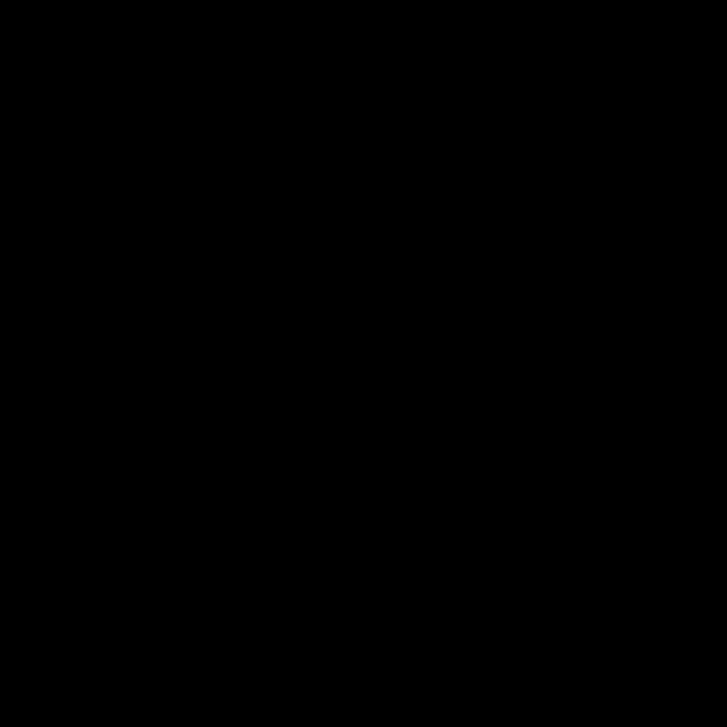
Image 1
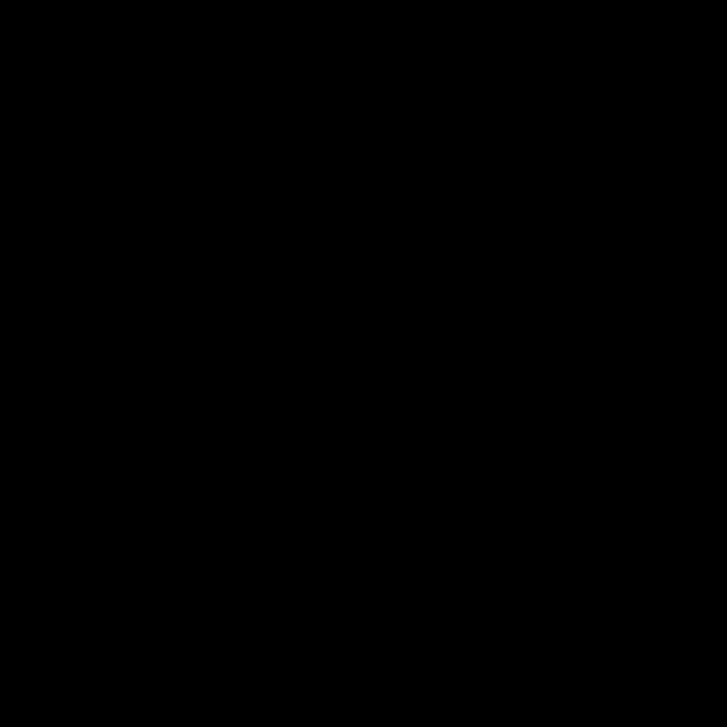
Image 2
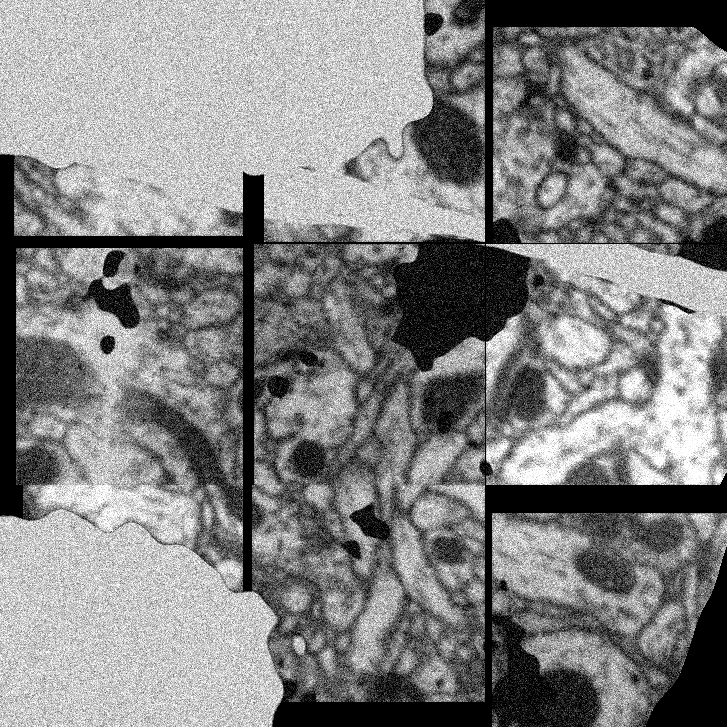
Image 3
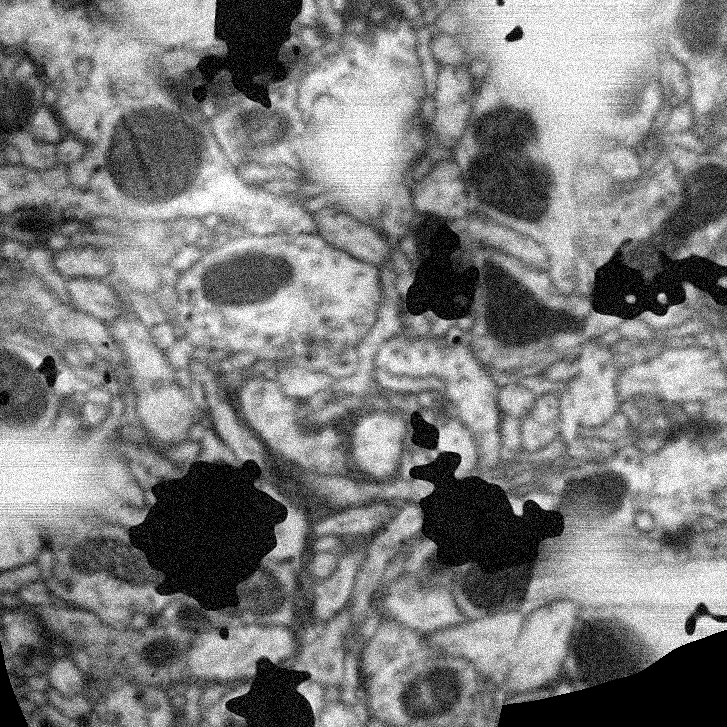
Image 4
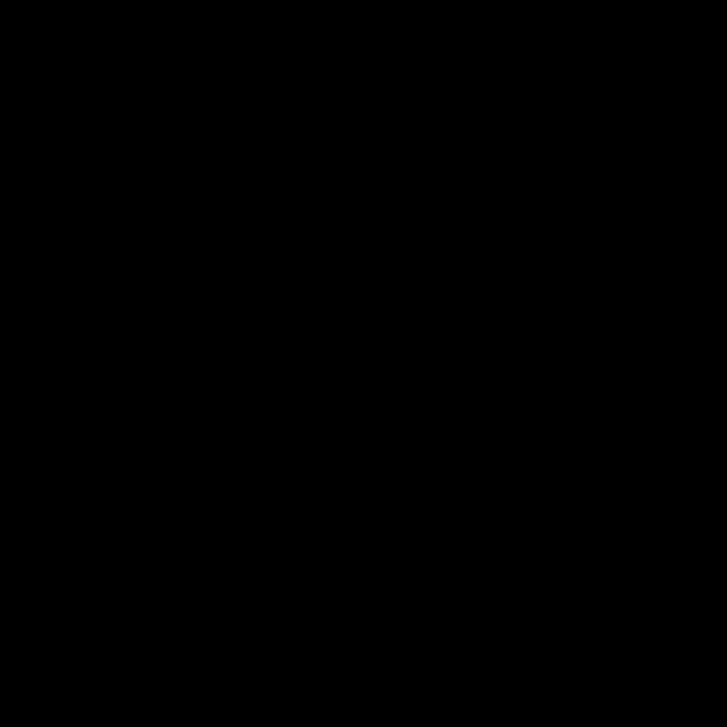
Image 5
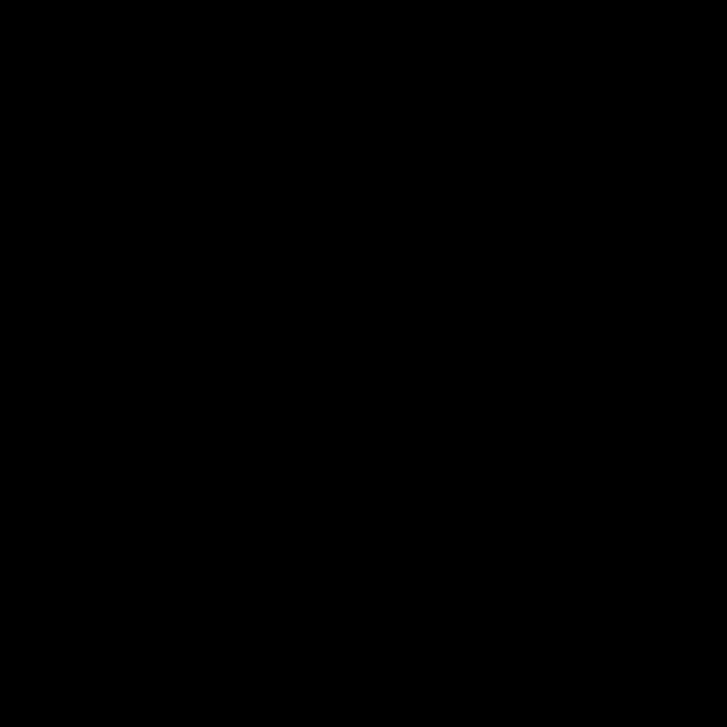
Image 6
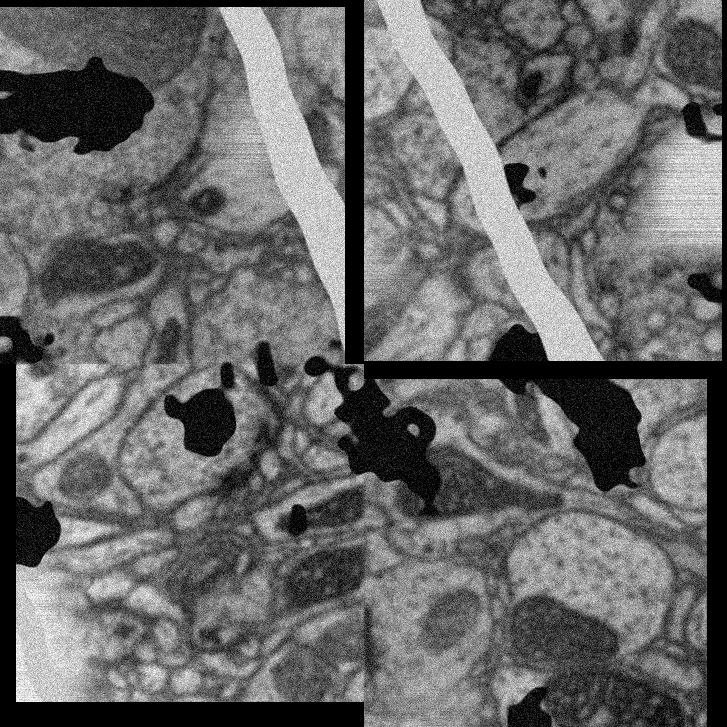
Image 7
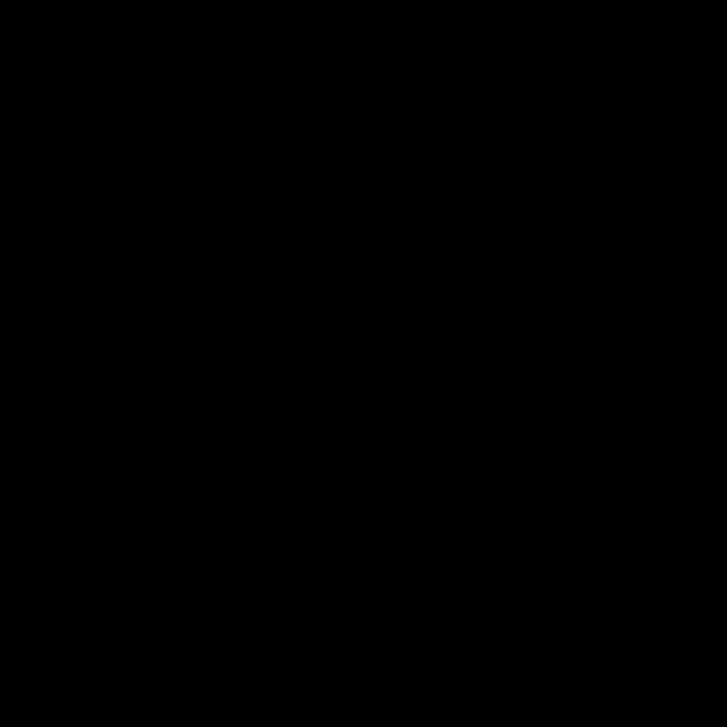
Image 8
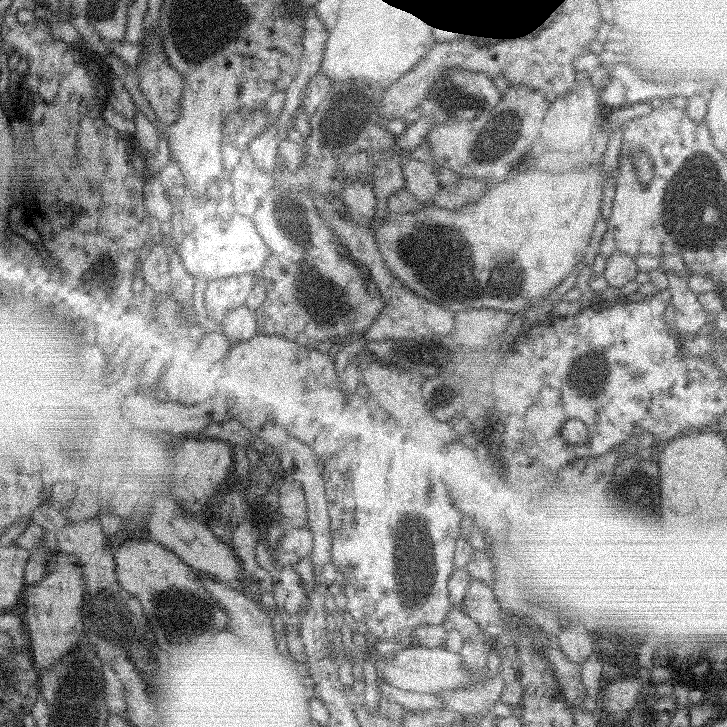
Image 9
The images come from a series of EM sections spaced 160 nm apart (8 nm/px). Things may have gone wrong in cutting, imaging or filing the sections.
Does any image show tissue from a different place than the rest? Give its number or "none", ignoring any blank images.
7

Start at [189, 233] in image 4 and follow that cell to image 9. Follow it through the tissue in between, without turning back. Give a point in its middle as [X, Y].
[480, 604]

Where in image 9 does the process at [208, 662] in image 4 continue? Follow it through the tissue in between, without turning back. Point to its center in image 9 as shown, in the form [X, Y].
[54, 612]

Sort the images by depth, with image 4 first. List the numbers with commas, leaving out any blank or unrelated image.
4, 9, 3

